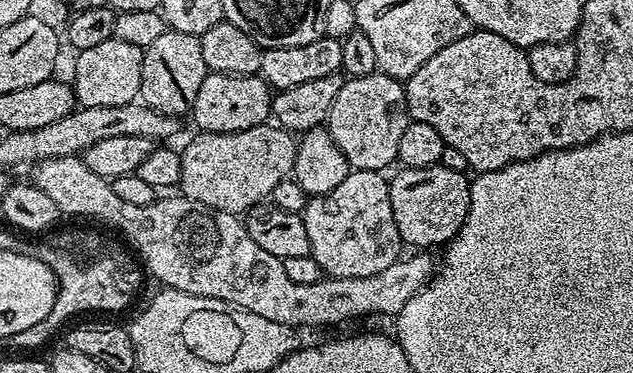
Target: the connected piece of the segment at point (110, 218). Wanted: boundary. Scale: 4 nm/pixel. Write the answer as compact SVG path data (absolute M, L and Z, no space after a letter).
M79 155L37 161L30 173L30 184L45 191L45 195L49 195L53 203L57 203L60 214L72 213L75 217L96 217L97 220L120 229L127 236L126 244L137 254L142 268L150 276L156 277L163 287L185 291L189 295L198 297L221 299L238 309L253 311L253 315L273 319L273 323L292 327L337 325L353 317L371 317L374 313L394 318L401 311L401 307L405 307L405 303L413 299L413 295L417 295L430 283L437 268L436 262L431 262L430 252L415 251L412 252L415 253L412 257L404 256L394 261L389 267L385 267L385 271L377 271L377 275L365 275L357 279L324 276L323 280L317 283L298 285L293 283L293 279L289 279L289 275L285 272L283 258L269 255L269 251L262 249L249 235L246 224L234 213L210 209L182 195L176 197L163 195L145 207L137 207L134 203L121 203L121 198L113 191L110 180L94 174L86 166L84 158Z

